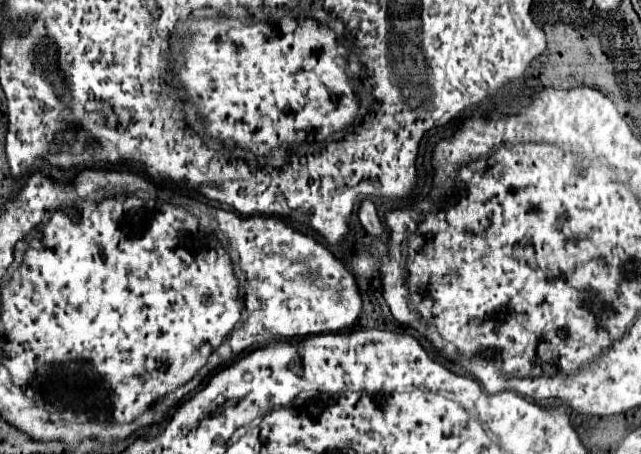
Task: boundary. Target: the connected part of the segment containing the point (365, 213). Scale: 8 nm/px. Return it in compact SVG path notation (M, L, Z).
M363 199L361 201L357 215L359 215L359 221L361 221L361 225L365 227L367 233L371 233L371 235L381 235L383 233L383 225L379 221L379 215L375 211L375 205L369 199Z

